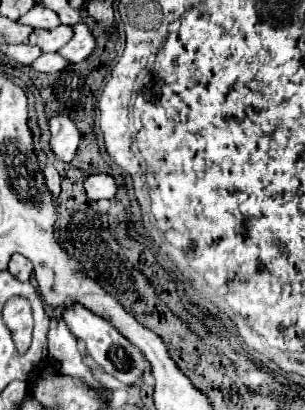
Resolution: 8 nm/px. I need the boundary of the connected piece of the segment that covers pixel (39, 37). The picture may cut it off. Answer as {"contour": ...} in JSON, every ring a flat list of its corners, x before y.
{"contour":[[58,25,56,29,34,29,28,37,30,45,38,45,44,53,58,51,64,43,70,41,72,29,68,25]]}

